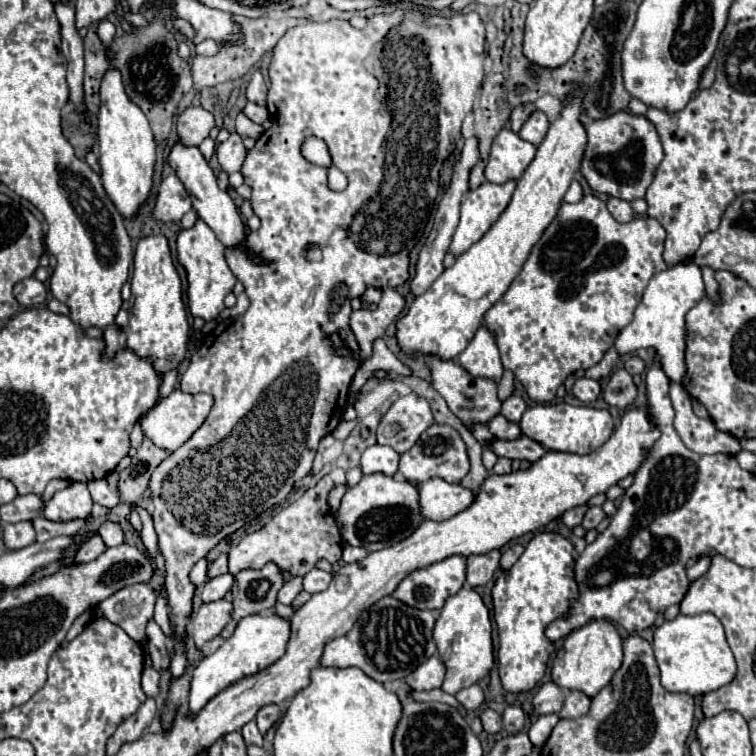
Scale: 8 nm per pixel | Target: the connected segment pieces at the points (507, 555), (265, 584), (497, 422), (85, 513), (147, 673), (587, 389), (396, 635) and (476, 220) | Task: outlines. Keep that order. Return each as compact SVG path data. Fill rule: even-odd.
M514 544L514 546L506 548L504 554L502 554L502 560L500 560L500 570L508 570L520 558L522 552L524 552L524 546L520 546L520 544Z
M266 564L260 570L242 570L234 576L232 584L232 604L234 604L234 618L225 626L220 636L229 638L244 616L260 614L276 604L276 594L282 588L284 578L276 564Z
M502 414L494 416L494 420L490 420L488 428L490 428L490 432L496 438L506 438L506 440L514 440L514 438L518 438L522 434L520 426L514 424L514 422L510 422L510 420L506 420Z
M74 482L72 486L56 492L50 502L46 502L44 518L60 522L60 520L74 520L74 518L88 518L92 512L92 496L86 484Z
M144 668L142 690L146 696L152 696L152 698L156 698L160 694L160 674L154 668Z
M578 378L578 380L574 382L572 394L574 394L580 402L590 404L592 400L598 398L598 394L600 394L600 384L598 384L596 380L592 380L592 378Z
M386 596L376 602L372 608L360 614L356 624L342 638L334 638L326 644L324 654L320 658L320 666L324 668L360 668L372 680L386 684L392 680L402 680L418 664L424 664L428 658L436 654L434 644L434 616L430 610L410 608L402 604L394 596Z
M508 180L504 184L484 182L478 188L468 192L468 198L462 202L460 222L450 244L450 252L454 256L466 252L488 232L488 228L506 210L512 198L514 186L516 186L516 180Z

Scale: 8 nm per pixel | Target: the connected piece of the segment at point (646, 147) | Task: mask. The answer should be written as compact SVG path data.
M630 110L616 112L602 120L592 120L584 124L588 132L588 144L582 158L580 172L588 186L596 194L614 196L626 202L644 198L646 190L654 180L654 172L662 162L662 144L652 122L644 116L636 116Z

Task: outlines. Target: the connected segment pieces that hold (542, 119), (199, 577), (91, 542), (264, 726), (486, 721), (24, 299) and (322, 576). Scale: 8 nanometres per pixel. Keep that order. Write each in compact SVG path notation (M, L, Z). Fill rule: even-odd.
M536 110L536 112L530 114L530 118L524 122L524 126L522 126L522 130L518 134L520 134L522 140L526 140L526 142L530 142L534 146L540 146L542 140L546 138L548 126L550 124L548 124L548 118L544 116L544 112Z
M202 558L202 560L198 560L198 562L194 564L194 568L192 568L192 572L190 572L190 582L192 582L194 586L200 586L200 584L206 582L206 566L208 566L206 558Z
M94 534L94 536L90 536L88 542L78 550L76 562L78 562L78 564L88 564L90 560L96 560L104 550L106 550L104 540L100 538L100 534Z
M268 704L268 706L260 708L260 710L258 710L258 714L256 714L258 730L260 730L262 734L266 734L266 730L274 726L274 722L278 720L278 716L280 716L280 710L278 710L278 706L276 706L276 704Z
M490 708L482 712L480 720L482 720L484 730L486 730L486 732L490 732L490 734L496 734L496 732L500 732L500 730L502 730L502 718L500 718L500 714L498 714L498 712L494 712L494 710L490 710Z
M26 278L14 286L14 294L22 306L36 306L36 304L42 304L46 300L48 290L40 280Z
M310 570L306 576L304 576L304 590L310 592L310 594L316 594L316 592L322 592L328 588L332 580L332 574L330 572L322 572L322 570Z

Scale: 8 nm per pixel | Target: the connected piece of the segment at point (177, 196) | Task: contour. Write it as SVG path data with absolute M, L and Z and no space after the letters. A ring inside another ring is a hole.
M170 174L168 178L164 178L160 184L160 192L156 196L152 218L160 222L178 222L190 208L192 202L178 176Z

